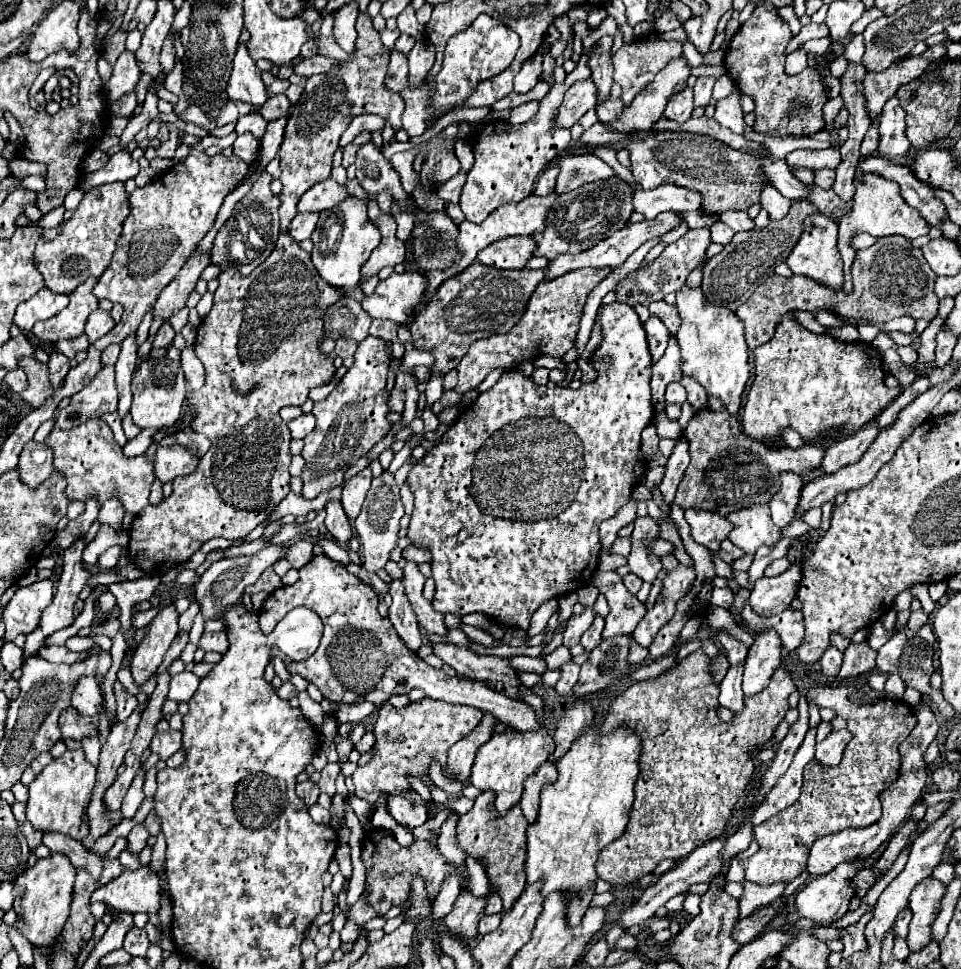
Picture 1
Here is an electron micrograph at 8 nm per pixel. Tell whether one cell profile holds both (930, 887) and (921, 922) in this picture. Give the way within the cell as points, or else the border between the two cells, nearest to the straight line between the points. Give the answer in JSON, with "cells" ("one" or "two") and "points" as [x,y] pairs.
{"cells":"one","points":[[927,905]]}

